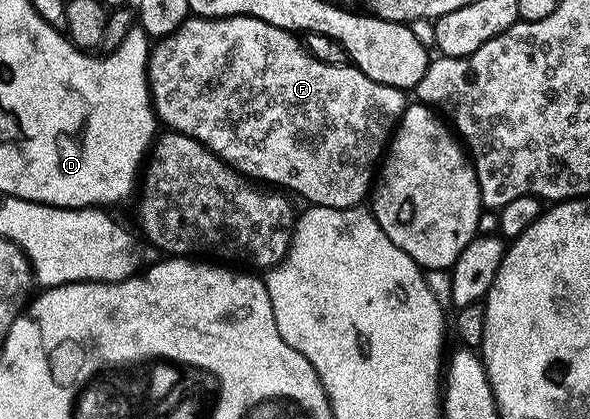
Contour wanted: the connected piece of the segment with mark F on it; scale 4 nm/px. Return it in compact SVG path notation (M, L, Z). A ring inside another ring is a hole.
M189 17L175 34L154 43L150 55L151 65L147 67L147 77L151 80L151 101L155 103L156 115L168 131L184 134L197 140L202 149L212 150L222 162L232 166L248 180L266 184L271 188L282 188L294 195L296 199L297 197L304 198L311 206L338 210L353 210L362 207L366 203L363 201L366 198L368 201L372 193L373 183L377 178L377 167L382 163L399 121L403 119L403 114L407 111L408 95L397 88L389 88L385 84L377 84L369 80L369 76L365 76L353 65L321 64L321 60L313 57L306 45L295 38L298 37L292 31L273 28L273 24L265 24L265 20L256 18Z

